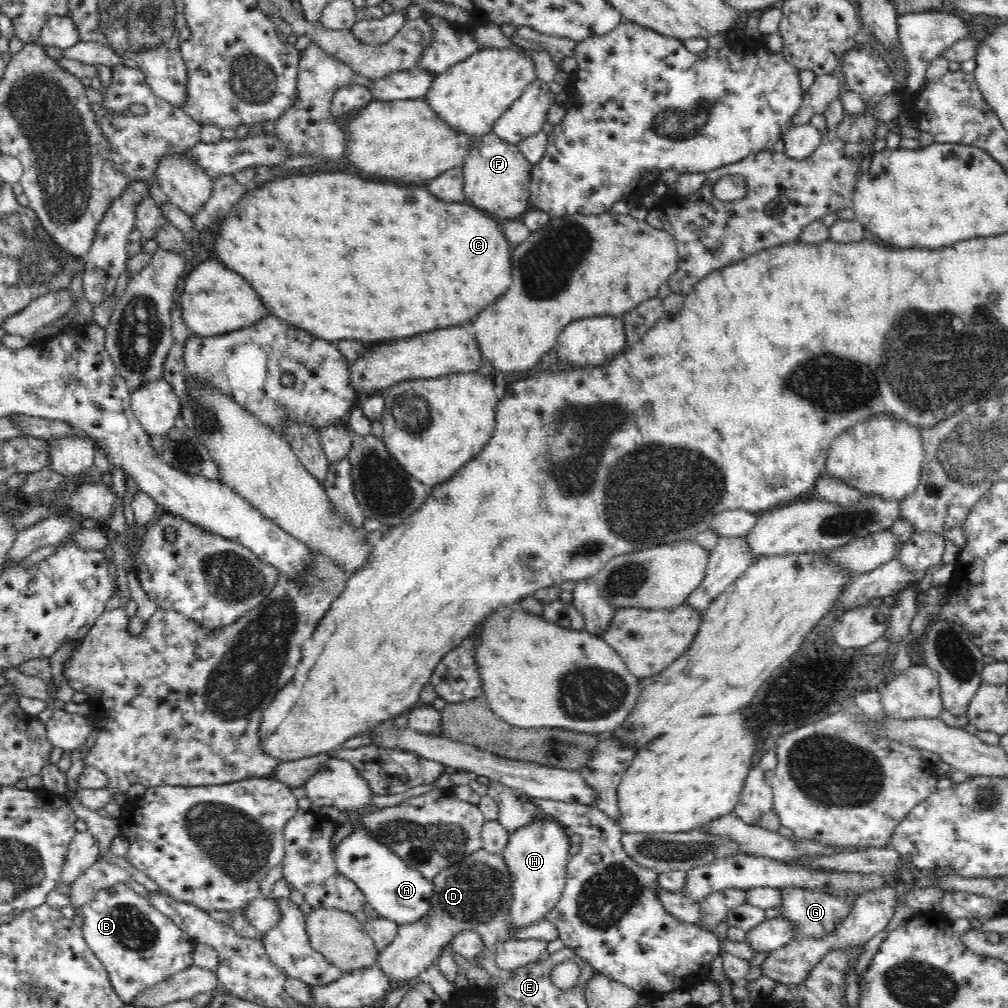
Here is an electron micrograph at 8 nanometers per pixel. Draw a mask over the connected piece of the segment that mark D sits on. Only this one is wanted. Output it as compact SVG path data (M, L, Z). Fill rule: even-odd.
M483 849L470 854L463 860L442 870L433 878L431 908L416 922L398 926L396 936L378 957L382 971L396 985L420 978L436 964L442 948L450 945L452 939L465 930L476 931L482 937L485 949L480 965L492 975L495 982L502 984L505 973L498 967L496 947L499 936L506 932L510 910L514 906L514 879L508 871L503 854L491 854Z

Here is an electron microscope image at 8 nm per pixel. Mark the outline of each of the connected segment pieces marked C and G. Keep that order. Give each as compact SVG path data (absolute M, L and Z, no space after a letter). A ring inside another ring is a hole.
M346 172L288 176L288 178L273 179L260 187L252 185L224 214L222 222L219 222L213 243L216 259L202 261L184 278L184 286L178 303L182 322L186 323L190 333L199 337L209 337L238 330L239 327L258 322L262 316L270 314L278 319L282 318L282 321L310 333L317 339L332 343L340 342L340 340L356 340L367 345L380 344L380 340L396 340L396 338L406 338L406 336L414 336L420 332L436 330L436 328L464 324L466 320L470 320L476 314L476 310L480 312L482 308L492 304L512 284L510 245L502 238L502 232L500 232L500 226L496 219L488 214L486 216L480 216L480 214L485 213L476 210L476 207L468 202L466 204L442 202L442 199L432 196L428 190L422 190L422 188L402 188L402 186L394 186L394 184L378 184L378 182L364 180L360 176L346 174Z
M784 888L780 892L784 895L780 905L782 916L795 922L799 936L820 938L822 934L832 932L855 903L855 898L847 892L827 894L796 888Z

